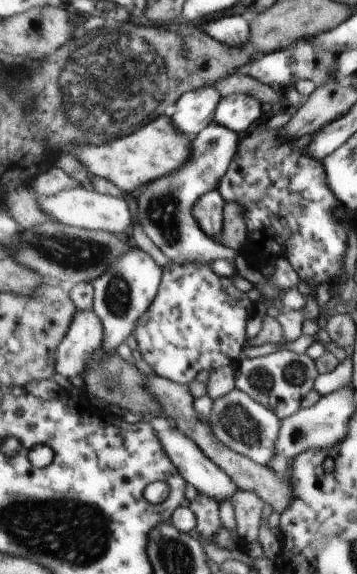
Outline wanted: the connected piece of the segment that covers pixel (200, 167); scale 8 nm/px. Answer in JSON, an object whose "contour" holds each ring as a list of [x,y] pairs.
{"contour":[[[212,122],[193,139],[192,158],[189,162],[172,175],[161,177],[136,193],[137,220],[144,233],[169,261],[211,264],[218,259],[234,261],[241,254],[240,249],[229,248],[207,236],[197,224],[193,209],[200,196],[219,187],[221,179],[239,152],[242,136],[229,127]]]}

